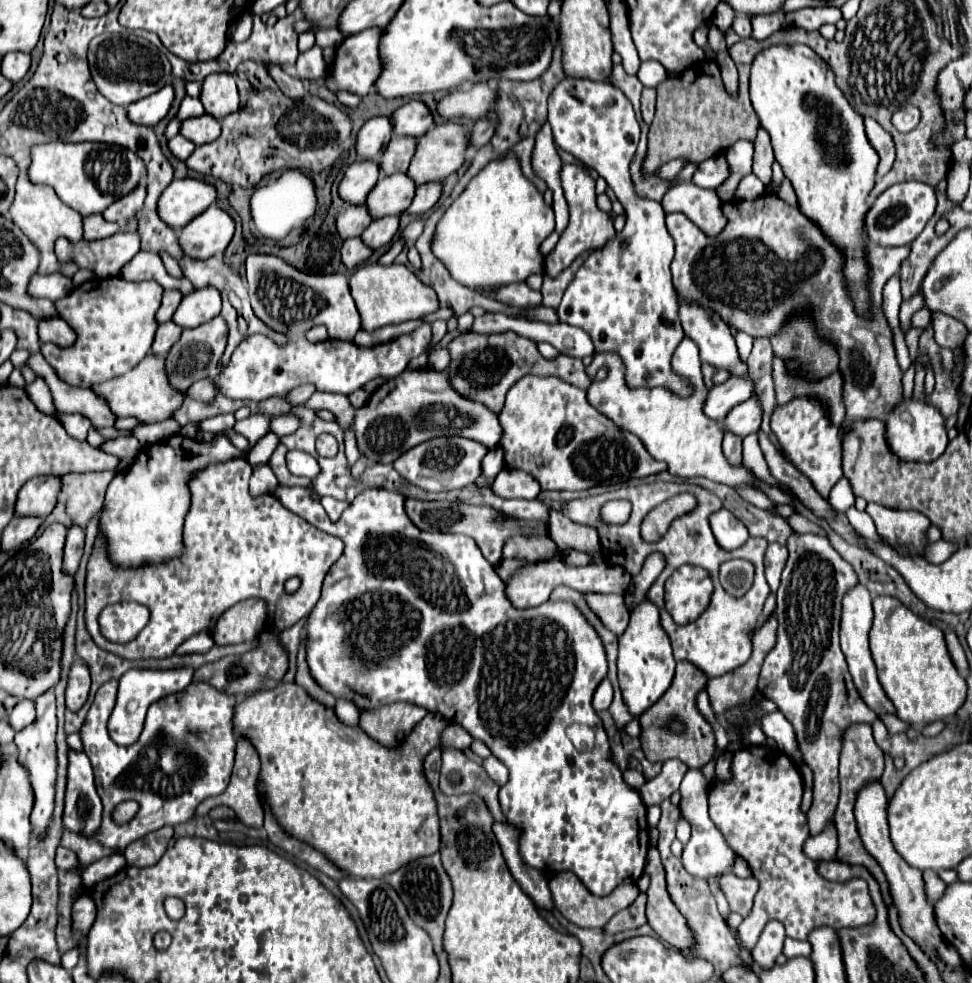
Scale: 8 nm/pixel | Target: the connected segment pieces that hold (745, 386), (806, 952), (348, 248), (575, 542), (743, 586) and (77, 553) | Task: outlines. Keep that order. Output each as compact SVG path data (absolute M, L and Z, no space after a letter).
M748 374L736 378L732 376L724 384L718 384L710 390L708 402L704 404L704 414L712 420L722 422L734 406L746 402L748 398L752 398L752 394L754 394L754 380Z
M786 938L784 954L786 954L786 958L792 958L792 956L810 956L810 944L794 940L794 938Z
M360 236L348 238L342 246L342 262L346 268L356 268L358 264L366 262L370 258L370 254L372 254L372 248L366 246Z
M550 508L550 534L552 540L558 540L560 548L588 550L588 554L596 554L596 550L600 550L598 532L592 526L576 524L554 508Z
M728 560L720 566L720 582L724 590L736 598L744 596L752 588L754 564L748 560Z
M74 524L68 530L68 538L66 538L66 546L64 546L64 568L68 574L74 574L78 570L80 558L84 554L84 538L86 538L84 528Z

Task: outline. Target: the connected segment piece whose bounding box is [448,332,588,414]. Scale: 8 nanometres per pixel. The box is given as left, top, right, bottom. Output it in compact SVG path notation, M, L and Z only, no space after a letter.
M514 332L504 334L464 334L450 342L450 382L454 390L460 390L460 394L468 398L478 398L478 402L484 402L492 412L500 412L504 406L506 392L510 390L516 380L520 380L524 374L544 374L544 376L562 376L562 380L576 384L578 388L588 386L588 378L584 374L584 364L580 358L558 354L554 360L546 360L538 348L536 342L524 336L518 336Z

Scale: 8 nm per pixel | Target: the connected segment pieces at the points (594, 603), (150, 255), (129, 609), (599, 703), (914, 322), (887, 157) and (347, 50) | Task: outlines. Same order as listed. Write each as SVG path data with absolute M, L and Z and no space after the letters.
M588 594L586 600L588 600L588 606L600 616L600 620L604 622L604 626L608 630L612 630L618 636L624 634L624 630L628 626L630 610L626 608L622 596L618 596L618 594Z
M140 252L136 260L128 262L128 266L124 268L122 272L122 278L124 280L130 280L130 282L142 282L142 280L156 280L158 284L162 284L166 290L168 288L178 288L180 292L188 294L195 290L195 287L186 280L186 278L172 278L160 256L154 254L154 252Z
M136 602L106 606L99 616L101 633L112 642L130 642L148 624L148 608Z
M604 678L604 680L600 682L596 694L594 694L594 700L592 700L594 710L596 710L596 712L600 712L600 710L608 710L608 706L612 704L612 694L614 694L612 684L610 684L608 678Z
M922 308L922 310L918 310L914 316L912 316L912 320L910 320L910 326L912 328L926 328L930 324L930 310L928 308Z
M870 116L864 120L866 124L866 134L873 148L880 154L880 170L878 170L878 178L886 176L894 164L896 158L896 148L894 146L891 135L883 129L883 127L874 120L870 120Z
M368 28L368 30L362 30L358 34L348 36L338 46L334 64L330 68L332 70L332 82L328 82L328 88L332 92L348 90L348 92L354 92L360 98L364 98L374 90L374 84L376 84L376 80L380 78L380 72L382 72L382 60L380 60L380 52L378 52L382 34L384 34L382 28Z

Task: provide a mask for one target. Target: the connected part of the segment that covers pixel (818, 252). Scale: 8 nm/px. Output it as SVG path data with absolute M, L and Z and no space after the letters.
M762 194L756 200L738 200L738 202L726 202L724 204L724 216L728 218L728 226L724 232L716 238L708 238L696 224L692 224L684 214L670 212L666 214L666 226L670 236L674 238L676 256L672 260L672 278L674 286L680 290L680 294L688 300L700 302L706 308L716 310L728 326L734 326L736 330L742 330L750 334L752 338L772 338L782 332L786 320L798 310L808 308L810 316L816 322L816 334L830 342L838 352L838 370L842 374L842 400L846 406L846 420L840 426L840 435L846 432L846 428L858 420L868 418L882 418L886 406L890 402L898 402L902 396L902 370L896 362L894 346L892 346L892 332L888 328L888 322L882 314L882 288L888 282L890 276L898 274L900 262L908 256L908 246L900 248L884 248L870 244L868 248L868 262L872 262L872 320L856 318L852 300L848 298L848 292L844 290L844 278L840 278L840 250L836 250L822 234L796 210L794 206L788 206L776 194Z

